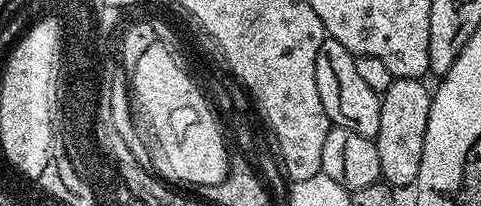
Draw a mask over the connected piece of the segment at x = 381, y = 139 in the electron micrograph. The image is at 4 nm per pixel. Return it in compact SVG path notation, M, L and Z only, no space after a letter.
M393 78L384 93L380 94L378 132L374 139L378 148L380 177L393 188L411 187L422 164L422 148L426 144L426 124L430 120L432 90L424 87L419 78Z

